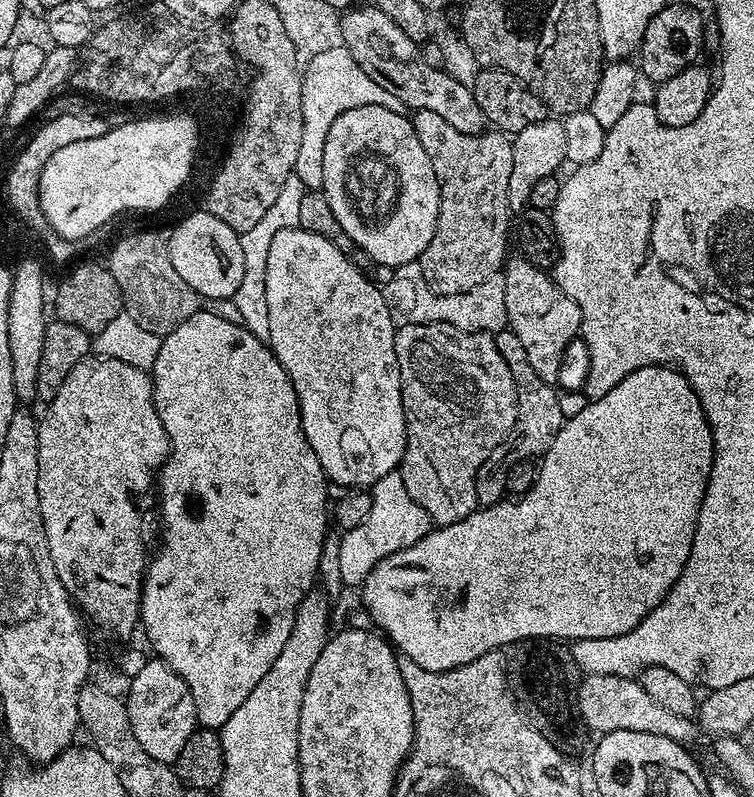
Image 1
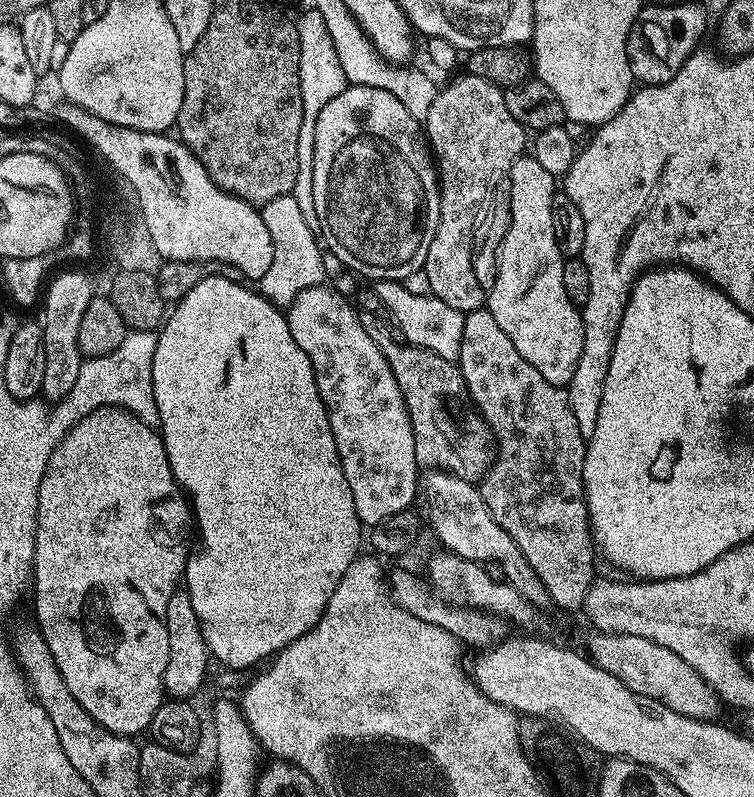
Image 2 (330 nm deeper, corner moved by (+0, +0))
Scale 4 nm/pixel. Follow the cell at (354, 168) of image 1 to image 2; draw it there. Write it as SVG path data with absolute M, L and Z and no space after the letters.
M351 85L338 94L338 98L330 98L326 106L316 119L314 126L314 170L312 171L314 182L314 210L316 211L316 224L318 225L318 236L323 247L329 253L333 252L342 263L364 276L369 276L372 282L377 280L399 280L403 282L407 276L423 269L426 262L426 250L430 250L430 242L434 242L434 230L438 230L438 214L440 213L440 181L438 179L438 168L434 163L434 157L430 151L430 145L422 131L421 121L416 120L386 90L378 90L374 86Z

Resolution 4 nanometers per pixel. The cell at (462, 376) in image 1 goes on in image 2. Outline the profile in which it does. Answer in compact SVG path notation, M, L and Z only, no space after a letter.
M364 310L360 312L360 321L366 334L370 334L370 338L374 338L374 342L378 342L378 350L382 350L382 354L386 354L386 362L390 362L390 370L394 370L394 378L404 395L414 430L414 454L417 465L424 470L448 472L463 480L483 481L484 475L496 461L498 441L492 433L492 427L474 407L459 367L453 361L434 354L428 348L421 348L419 343L405 342L403 339L397 338L394 335L393 325L388 322L383 324L376 316L379 315L375 311Z

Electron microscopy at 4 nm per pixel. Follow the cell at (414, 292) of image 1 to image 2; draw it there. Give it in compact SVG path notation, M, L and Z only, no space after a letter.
M377 280L374 287L378 298L382 298L383 311L392 315L390 317L391 323L395 325L399 335L405 341L415 341L420 328L424 328L429 324L432 329L429 330L428 336L419 337L420 347L428 348L434 354L438 354L447 360L459 361L460 347L462 346L462 326L464 325L463 312L454 310L454 306L446 306L446 302L442 302L434 295L417 294L413 289L405 288L399 280Z

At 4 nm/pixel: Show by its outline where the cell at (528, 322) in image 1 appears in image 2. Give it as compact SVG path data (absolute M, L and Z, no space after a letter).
M525 154L512 161L512 169L506 177L506 185L508 184L508 220L512 225L504 232L504 241L500 244L500 261L496 264L496 281L493 282L492 288L486 292L486 307L490 314L494 314L494 322L498 322L498 326L502 326L502 331L508 335L510 342L514 342L518 354L522 354L522 358L526 358L526 362L530 362L530 366L534 366L534 370L538 370L538 374L542 374L542 378L546 378L546 382L566 386L570 382L570 378L574 374L574 366L578 366L578 358L582 355L582 338L584 337L584 317L581 309L566 294L566 286L562 286L562 270L564 269L565 257L561 256L558 250L558 242L554 242L554 214L552 213L552 203L558 191L557 177L550 174L550 170L546 170L546 166L542 166L542 162L538 162L531 156Z

